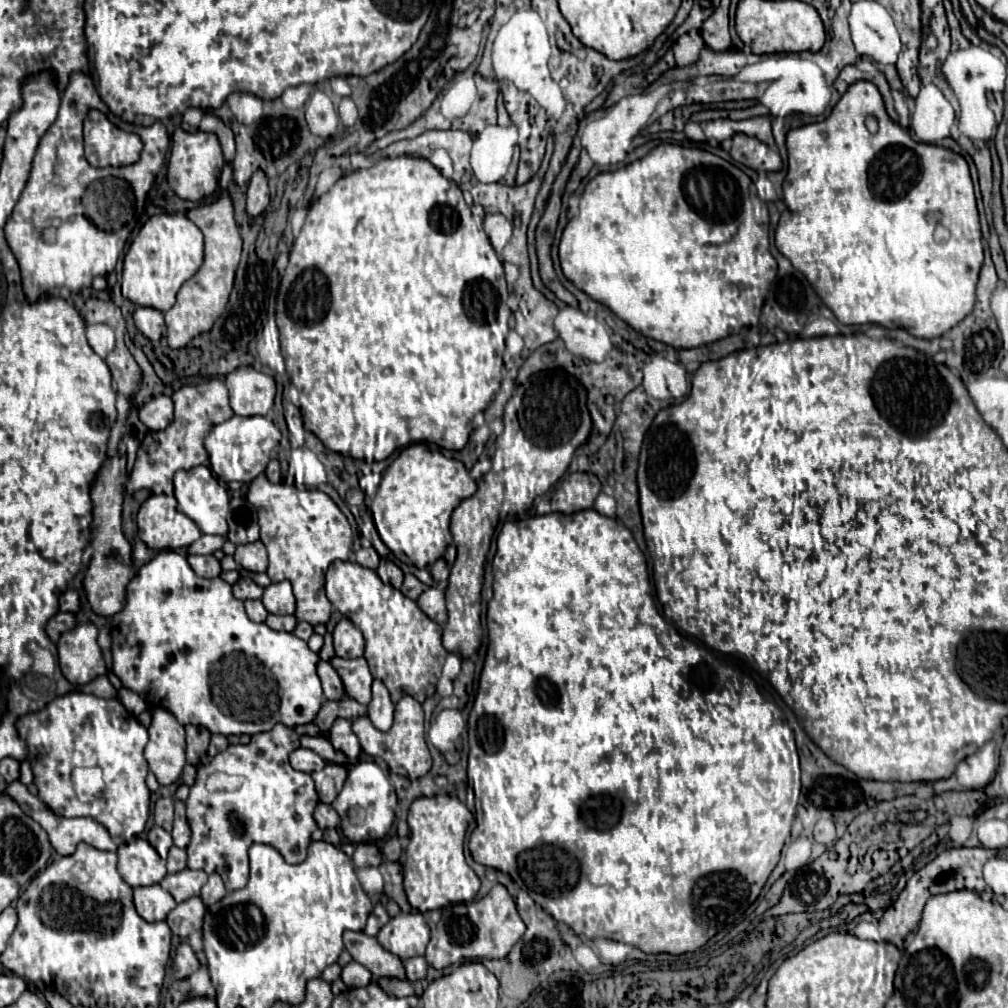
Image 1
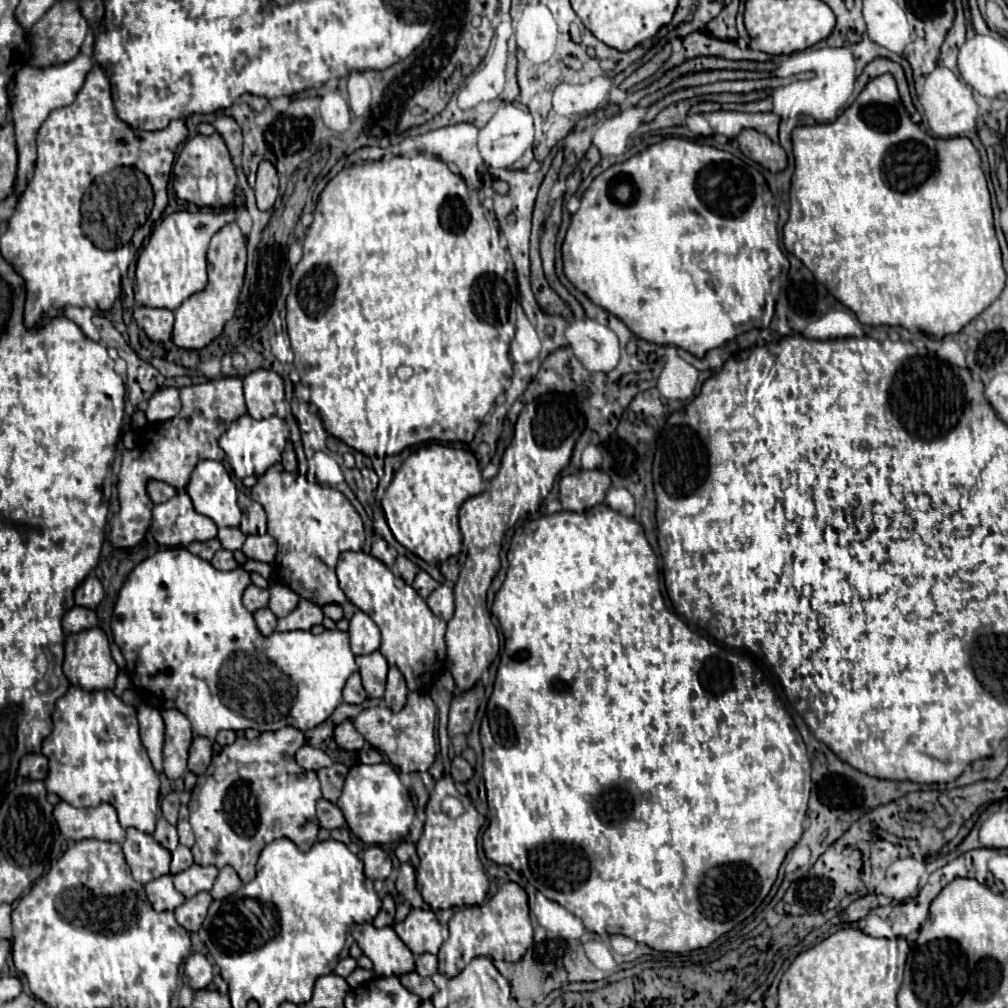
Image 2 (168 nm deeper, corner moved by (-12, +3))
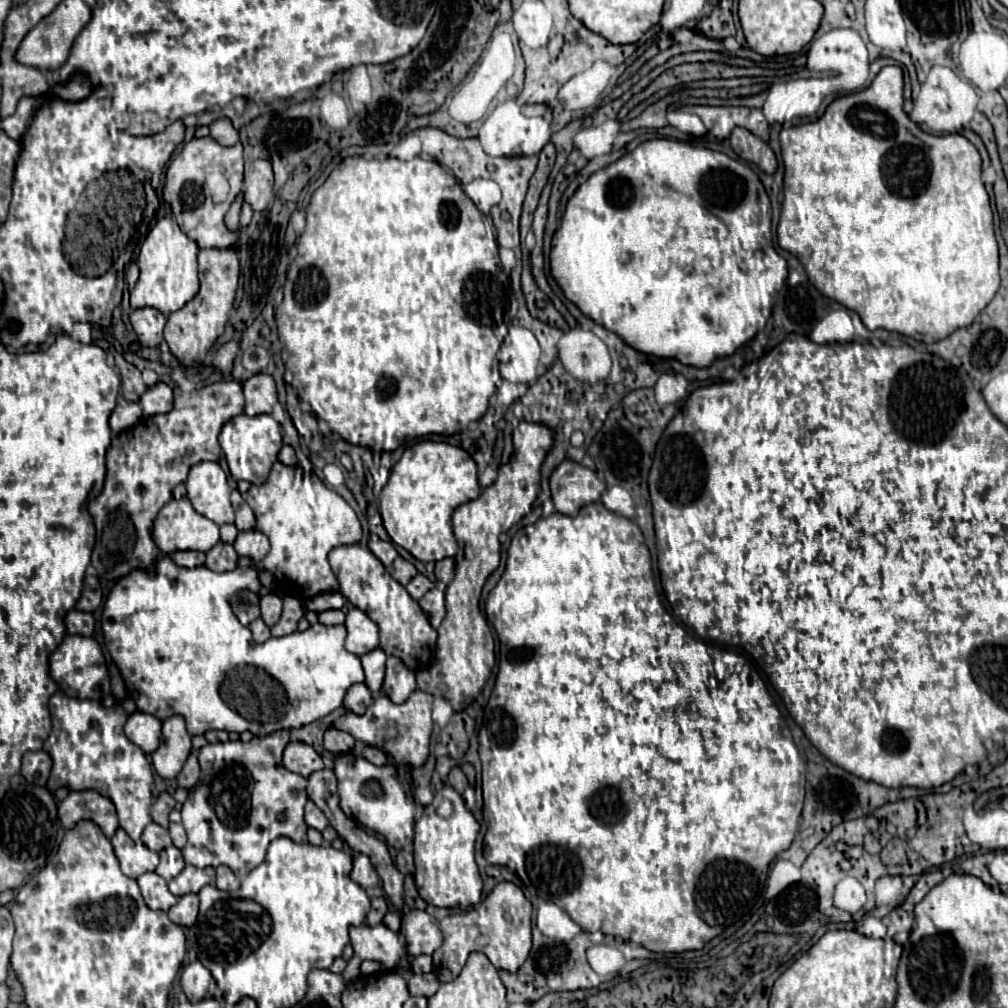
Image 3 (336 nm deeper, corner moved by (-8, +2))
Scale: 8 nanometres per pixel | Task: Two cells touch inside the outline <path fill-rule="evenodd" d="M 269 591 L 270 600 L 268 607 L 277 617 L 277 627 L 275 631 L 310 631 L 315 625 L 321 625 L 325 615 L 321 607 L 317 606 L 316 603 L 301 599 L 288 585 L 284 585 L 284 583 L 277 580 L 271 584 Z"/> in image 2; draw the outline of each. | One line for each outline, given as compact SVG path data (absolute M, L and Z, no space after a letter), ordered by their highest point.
M276 580L276 582L271 584L269 591L268 607L277 618L290 615L298 607L301 597L292 591L288 585Z
M300 599L298 607L290 615L277 618L275 631L310 631L315 625L321 625L324 616L323 610L316 603Z

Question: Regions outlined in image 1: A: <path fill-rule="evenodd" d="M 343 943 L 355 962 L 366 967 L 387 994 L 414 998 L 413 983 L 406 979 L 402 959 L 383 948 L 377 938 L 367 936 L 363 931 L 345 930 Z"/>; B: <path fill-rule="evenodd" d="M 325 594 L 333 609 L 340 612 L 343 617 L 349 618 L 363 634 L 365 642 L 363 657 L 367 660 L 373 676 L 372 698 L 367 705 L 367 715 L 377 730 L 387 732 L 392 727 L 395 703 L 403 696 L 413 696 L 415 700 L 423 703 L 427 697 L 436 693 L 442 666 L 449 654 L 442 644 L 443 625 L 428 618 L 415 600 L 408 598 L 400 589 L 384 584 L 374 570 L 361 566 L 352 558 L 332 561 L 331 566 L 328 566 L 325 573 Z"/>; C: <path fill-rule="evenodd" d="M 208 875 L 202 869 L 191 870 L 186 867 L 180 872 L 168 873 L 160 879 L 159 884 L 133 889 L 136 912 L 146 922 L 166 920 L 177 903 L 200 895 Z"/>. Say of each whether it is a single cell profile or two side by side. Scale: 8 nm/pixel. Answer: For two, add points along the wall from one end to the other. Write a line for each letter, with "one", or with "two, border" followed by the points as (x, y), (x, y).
A: two, border (405, 979), (383, 976), (376, 980)
B: two, border (373, 679), (377, 678), (383, 683), (390, 697), (395, 702)
C: two, border (158, 884), (168, 893), (177, 902)

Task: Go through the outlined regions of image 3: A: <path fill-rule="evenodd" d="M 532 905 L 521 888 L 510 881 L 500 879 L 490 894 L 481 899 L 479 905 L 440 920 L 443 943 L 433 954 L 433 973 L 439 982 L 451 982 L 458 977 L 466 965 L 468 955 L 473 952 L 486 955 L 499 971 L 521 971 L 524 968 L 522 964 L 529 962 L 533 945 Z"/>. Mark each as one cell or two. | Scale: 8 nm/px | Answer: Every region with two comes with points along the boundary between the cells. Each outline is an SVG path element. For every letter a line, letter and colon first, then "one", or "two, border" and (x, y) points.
A: one

